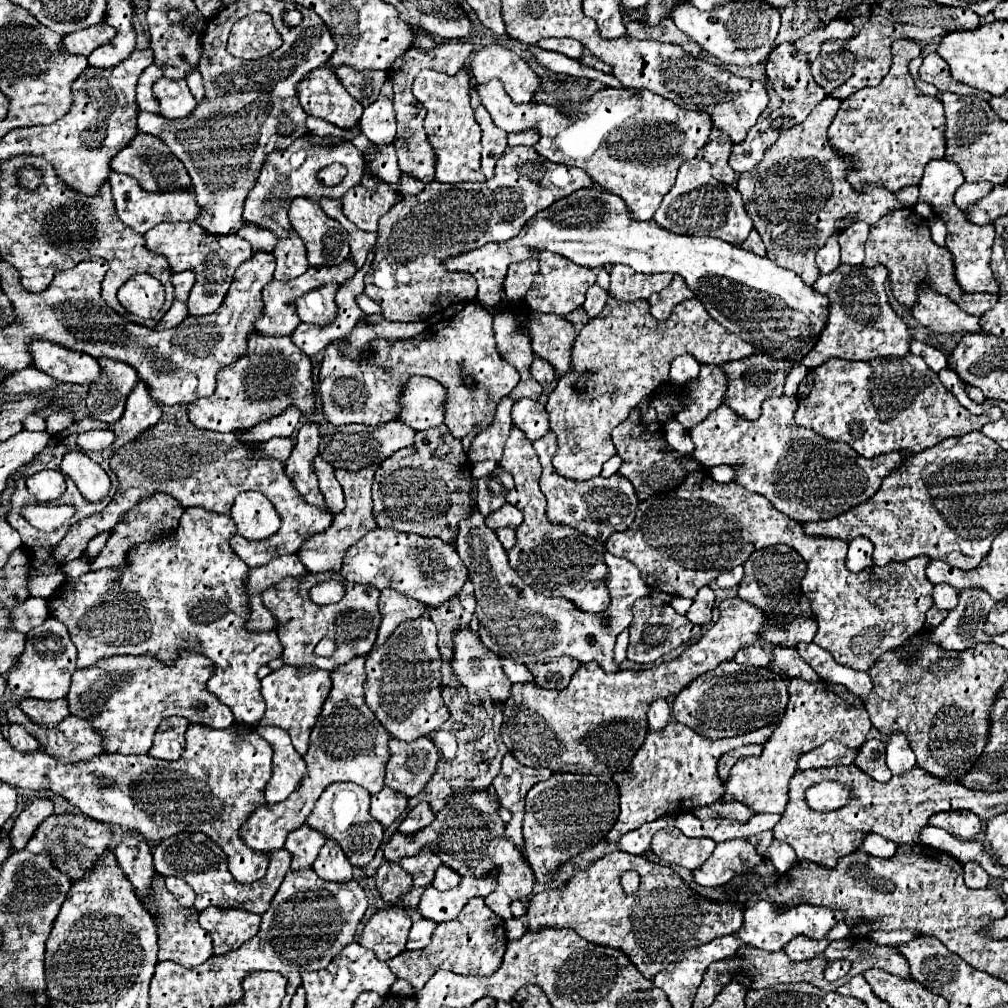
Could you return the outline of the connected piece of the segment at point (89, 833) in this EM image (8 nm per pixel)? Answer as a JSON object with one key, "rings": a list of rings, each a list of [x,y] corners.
{"rings":[[[63,813],[63,815],[51,815],[47,817],[39,829],[35,831],[33,839],[27,843],[27,851],[37,853],[47,851],[51,853],[51,859],[55,859],[59,871],[67,871],[71,875],[71,883],[83,879],[87,871],[91,871],[97,861],[107,853],[115,849],[115,839],[109,825],[93,821],[91,817],[83,813]]]}

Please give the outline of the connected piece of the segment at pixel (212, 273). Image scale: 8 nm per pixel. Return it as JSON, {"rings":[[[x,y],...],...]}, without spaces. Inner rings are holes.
{"rings":[[[187,221],[187,223],[159,223],[153,229],[149,229],[145,233],[145,247],[157,255],[167,257],[171,273],[179,273],[179,271],[195,271],[197,273],[197,283],[191,289],[189,295],[189,315],[193,317],[201,317],[207,315],[215,309],[219,309],[219,305],[223,303],[223,289],[217,291],[217,285],[225,285],[225,271],[227,271],[227,289],[233,283],[233,273],[235,269],[253,257],[251,245],[247,241],[243,241],[239,235],[227,235],[227,237],[215,237],[215,235],[207,235],[205,229],[201,229],[195,221]]]}

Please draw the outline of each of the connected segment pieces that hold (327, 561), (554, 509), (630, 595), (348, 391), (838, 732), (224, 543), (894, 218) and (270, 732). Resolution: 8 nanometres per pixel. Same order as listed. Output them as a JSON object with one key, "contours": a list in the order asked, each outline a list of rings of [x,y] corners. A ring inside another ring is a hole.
{"contours":[[[[379,463],[375,467],[363,467],[359,471],[345,471],[345,469],[335,469],[335,477],[343,487],[347,507],[343,513],[333,517],[331,527],[327,531],[313,535],[303,547],[299,549],[299,561],[309,573],[321,573],[321,571],[341,571],[343,567],[343,557],[347,553],[347,547],[353,547],[365,533],[377,527],[375,517],[373,517],[373,503],[371,503],[371,485],[373,485],[373,475],[377,471]]],[[[549,431],[545,437],[537,439],[533,443],[533,447],[541,459],[541,465],[543,465],[541,491],[547,499],[547,519],[551,519],[551,523],[573,527],[583,535],[599,539],[601,543],[605,543],[611,533],[629,529],[629,525],[635,519],[639,499],[635,495],[633,485],[625,477],[615,473],[607,479],[599,475],[589,481],[575,481],[575,479],[565,479],[561,475],[557,475],[551,465],[551,459],[553,459],[555,447],[557,447],[557,439],[555,439],[553,431]]],[[[473,507],[471,519],[465,519],[459,525],[455,549],[463,565],[467,567],[471,583],[475,585],[475,615],[479,619],[479,639],[489,651],[517,663],[539,663],[557,655],[567,655],[571,659],[577,659],[579,663],[595,661],[607,673],[615,673],[621,669],[613,659],[615,639],[623,629],[631,625],[633,603],[639,597],[651,593],[633,563],[605,551],[605,563],[609,569],[605,583],[611,595],[611,603],[607,609],[609,619],[607,623],[603,623],[599,615],[587,615],[567,599],[545,597],[525,585],[523,579],[509,567],[507,551],[499,543],[495,531],[485,525],[485,517],[477,511],[477,507]]],[[[469,303],[455,317],[427,327],[427,331],[415,339],[401,339],[395,343],[389,339],[377,339],[371,343],[371,359],[367,359],[367,363],[339,355],[339,341],[331,343],[325,349],[319,371],[319,391],[327,421],[333,425],[361,423],[369,427],[395,421],[399,413],[399,391],[403,391],[403,379],[407,379],[407,375],[421,375],[447,387],[445,425],[455,437],[461,439],[471,429],[483,431],[483,427],[493,421],[497,403],[519,383],[517,369],[503,361],[495,347],[491,325],[493,317],[481,305]],[[459,371],[473,375],[473,389],[463,385]]],[[[803,679],[789,681],[789,703],[775,733],[763,747],[761,757],[743,757],[731,767],[723,799],[739,801],[757,813],[783,813],[789,799],[789,779],[797,771],[799,755],[813,751],[825,741],[841,741],[847,747],[861,747],[871,729],[863,699],[853,695],[847,687],[819,681],[807,683]]],[[[189,507],[185,509],[185,513],[181,515],[179,519],[179,525],[175,527],[173,531],[173,537],[167,537],[167,539],[151,539],[147,543],[141,543],[141,545],[135,545],[131,551],[127,551],[127,563],[121,567],[121,569],[103,569],[103,571],[89,571],[87,575],[83,575],[83,579],[67,579],[61,587],[57,587],[53,591],[51,597],[47,597],[47,609],[49,609],[49,615],[59,619],[67,631],[69,631],[69,637],[71,641],[75,643],[77,647],[77,653],[79,653],[79,659],[77,659],[77,667],[91,667],[95,665],[99,659],[103,657],[111,657],[111,655],[143,655],[143,653],[151,653],[151,655],[157,655],[163,663],[171,663],[177,659],[177,653],[179,651],[197,651],[205,657],[209,657],[213,663],[215,663],[215,675],[207,681],[207,689],[219,697],[219,701],[223,701],[223,705],[227,705],[233,715],[235,715],[235,721],[237,723],[245,723],[245,725],[257,725],[261,719],[263,719],[263,713],[265,713],[265,701],[261,697],[261,685],[259,685],[259,677],[257,677],[257,671],[261,665],[267,665],[273,657],[281,657],[281,643],[279,643],[279,637],[275,631],[247,631],[245,629],[245,623],[247,623],[247,615],[249,615],[249,599],[247,599],[247,571],[249,567],[235,555],[235,551],[229,547],[229,539],[235,535],[235,521],[229,517],[229,515],[215,515],[211,511],[203,511],[199,507]]],[[[901,209],[901,211],[891,211],[883,219],[871,225],[869,229],[869,239],[865,243],[865,267],[875,267],[875,265],[885,265],[889,271],[889,283],[891,291],[901,307],[911,311],[915,305],[915,295],[919,295],[919,283],[923,279],[931,279],[931,287],[939,291],[939,295],[951,297],[965,313],[981,317],[985,311],[989,311],[999,295],[991,293],[973,293],[965,295],[961,291],[957,279],[955,279],[955,269],[953,269],[953,255],[947,249],[941,249],[933,243],[929,225],[925,219],[919,219],[913,209]]],[[[257,727],[257,733],[273,747],[273,777],[265,791],[265,799],[267,803],[279,803],[297,789],[299,779],[307,769],[303,757],[293,749],[285,729]]]]}

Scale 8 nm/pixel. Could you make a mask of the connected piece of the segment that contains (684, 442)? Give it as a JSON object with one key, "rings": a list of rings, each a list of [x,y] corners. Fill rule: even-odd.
{"rings":[[[677,419],[665,423],[665,439],[671,445],[671,449],[675,449],[677,453],[691,453],[695,449],[689,431]]]}

